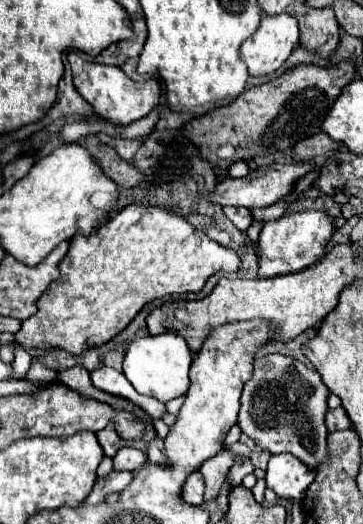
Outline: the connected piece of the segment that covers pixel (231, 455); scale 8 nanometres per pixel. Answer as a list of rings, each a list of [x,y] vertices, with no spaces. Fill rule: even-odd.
[[[222,450],[220,454],[216,454],[214,458],[210,458],[208,462],[204,462],[204,464],[200,466],[200,472],[202,472],[204,480],[206,480],[206,494],[204,494],[206,500],[212,500],[212,498],[218,496],[222,484],[226,482],[226,476],[228,476],[230,468],[234,466],[234,462],[236,462],[238,458],[250,460],[248,456],[236,454],[236,452],[232,452],[232,450]]]

